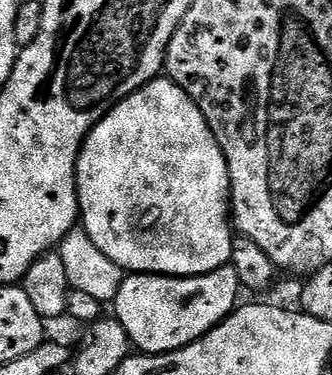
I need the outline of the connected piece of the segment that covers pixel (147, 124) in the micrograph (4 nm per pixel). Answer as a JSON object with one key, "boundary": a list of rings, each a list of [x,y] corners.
{"boundary":[[[166,78],[150,80],[143,88],[139,88],[132,96],[127,96],[110,112],[95,129],[88,134],[83,148],[79,152],[79,161],[75,171],[75,181],[79,191],[79,214],[83,231],[93,238],[93,246],[105,254],[105,258],[113,258],[117,266],[121,266],[131,274],[158,274],[160,276],[204,276],[213,270],[224,267],[231,259],[231,241],[233,239],[233,217],[231,214],[231,179],[225,162],[225,154],[213,134],[209,130],[209,122],[205,122],[205,114],[181,90],[181,86]]]}

